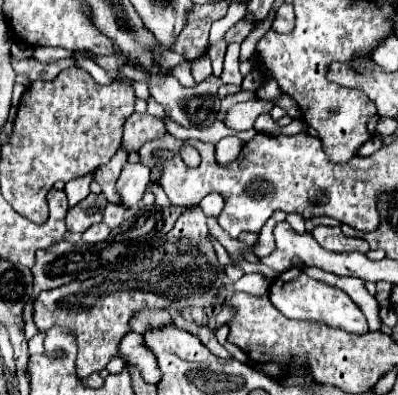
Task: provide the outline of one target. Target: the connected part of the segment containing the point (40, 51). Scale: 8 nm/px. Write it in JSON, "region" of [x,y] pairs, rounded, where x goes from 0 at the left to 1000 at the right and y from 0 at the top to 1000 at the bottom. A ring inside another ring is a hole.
{"region":[[[95,116],[85,119],[83,147],[103,159],[131,159],[121,144],[178,144],[183,132],[148,119]]]}

